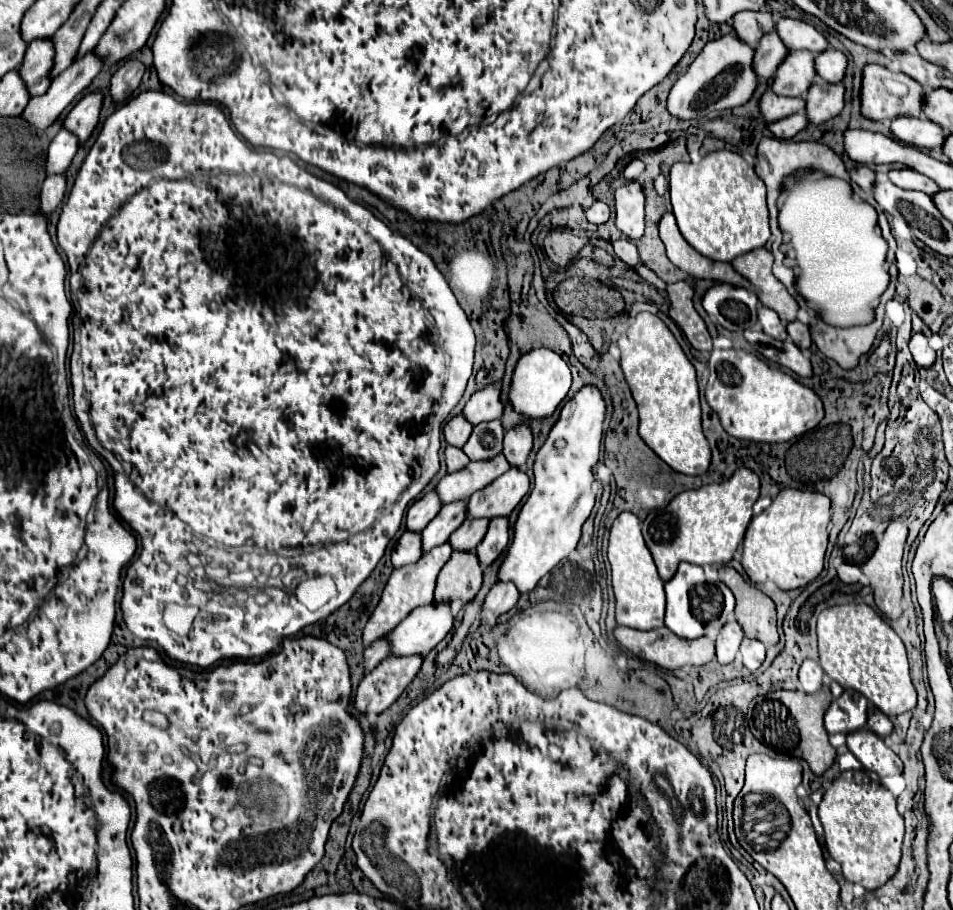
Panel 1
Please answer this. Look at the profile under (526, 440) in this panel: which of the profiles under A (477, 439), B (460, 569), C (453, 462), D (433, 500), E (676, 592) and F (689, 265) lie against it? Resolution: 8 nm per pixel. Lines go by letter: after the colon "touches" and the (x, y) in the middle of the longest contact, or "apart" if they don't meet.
A: touches (502, 442)
B: apart
C: apart
D: apart
E: apart
F: apart

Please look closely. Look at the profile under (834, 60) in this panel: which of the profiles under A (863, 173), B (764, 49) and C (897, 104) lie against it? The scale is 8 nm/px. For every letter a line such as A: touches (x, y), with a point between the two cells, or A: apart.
A: apart
B: apart
C: apart

